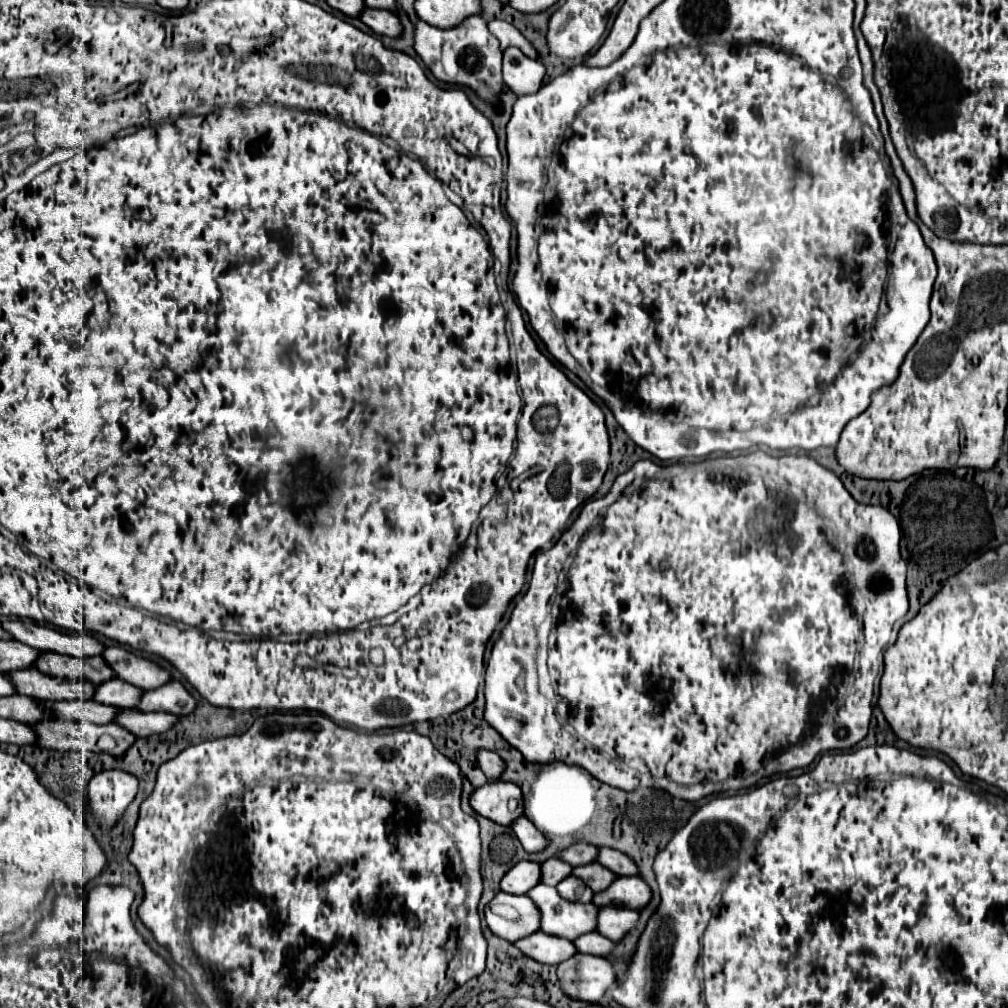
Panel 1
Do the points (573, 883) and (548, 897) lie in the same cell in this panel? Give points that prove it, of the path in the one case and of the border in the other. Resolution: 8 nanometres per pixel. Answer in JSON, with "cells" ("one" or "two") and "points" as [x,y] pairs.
{"cells":"two","points":[[557,887],[559,894],[561,894],[561,896],[565,898],[565,900],[582,903],[589,903],[593,901]]}

